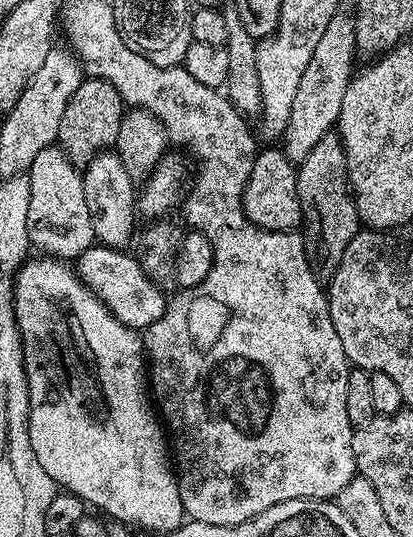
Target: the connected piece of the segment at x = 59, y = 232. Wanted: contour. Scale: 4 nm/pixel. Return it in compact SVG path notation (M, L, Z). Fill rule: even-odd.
M58 145L37 152L29 171L29 240L36 251L60 260L77 260L97 242L93 220L89 220L89 204L85 204L80 167L73 165Z

